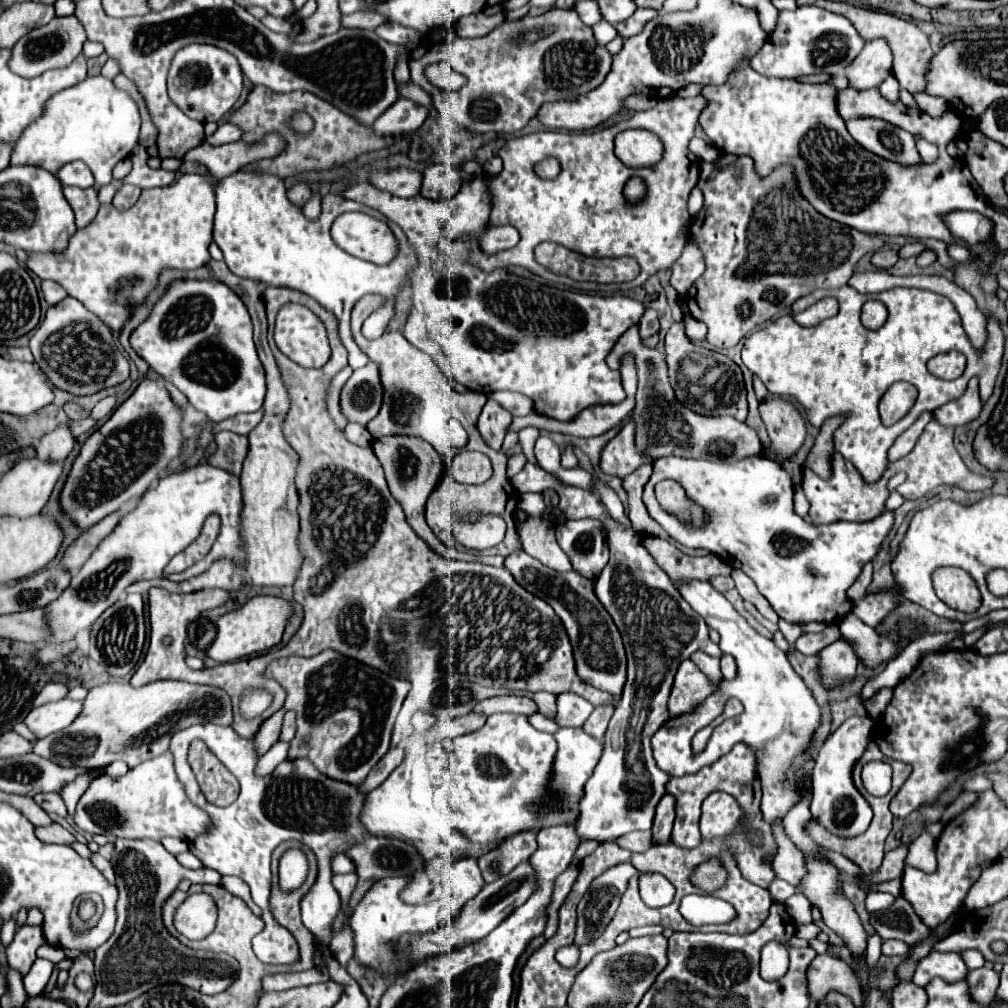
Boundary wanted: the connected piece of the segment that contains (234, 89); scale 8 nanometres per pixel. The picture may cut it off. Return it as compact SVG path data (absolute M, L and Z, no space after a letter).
M190 44L178 50L178 54L174 56L168 74L168 96L186 116L202 124L218 122L226 112L232 110L240 94L242 70L238 66L238 60L230 52L210 44Z

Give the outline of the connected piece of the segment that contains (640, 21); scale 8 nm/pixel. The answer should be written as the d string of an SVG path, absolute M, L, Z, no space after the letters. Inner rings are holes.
M636 8L636 12L634 12L628 20L616 24L616 30L618 30L624 38L630 38L630 36L642 32L642 26L644 26L650 18L654 18L656 14L658 14L658 12L656 12L654 8Z

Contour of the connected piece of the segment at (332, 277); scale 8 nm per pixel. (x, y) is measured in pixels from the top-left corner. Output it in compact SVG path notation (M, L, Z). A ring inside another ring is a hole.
M206 170L206 178L214 180L216 194L216 220L214 220L214 242L224 252L224 262L228 268L240 276L262 282L272 288L290 288L314 298L320 306L330 310L340 322L342 342L348 350L348 364L352 370L358 370L370 362L370 358L358 348L350 332L350 312L352 306L364 294L382 294L392 304L392 316L396 314L394 302L402 292L404 284L410 280L418 266L418 254L410 246L410 240L402 232L402 228L382 216L376 208L364 206L354 200L344 200L340 196L324 196L322 210L316 220L306 218L302 206L296 206L288 200L284 182L274 178L274 174L266 174L262 170L238 170L226 178L216 178ZM342 212L366 212L374 218L386 218L390 222L390 230L400 242L400 252L390 266L376 266L372 262L360 260L338 248L330 236L332 222Z

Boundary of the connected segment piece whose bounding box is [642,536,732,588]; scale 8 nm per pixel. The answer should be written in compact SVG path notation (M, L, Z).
M642 536L642 546L650 552L656 564L668 574L672 584L678 588L690 580L710 582L714 576L730 576L732 568L720 556L686 556L668 540L656 536Z

